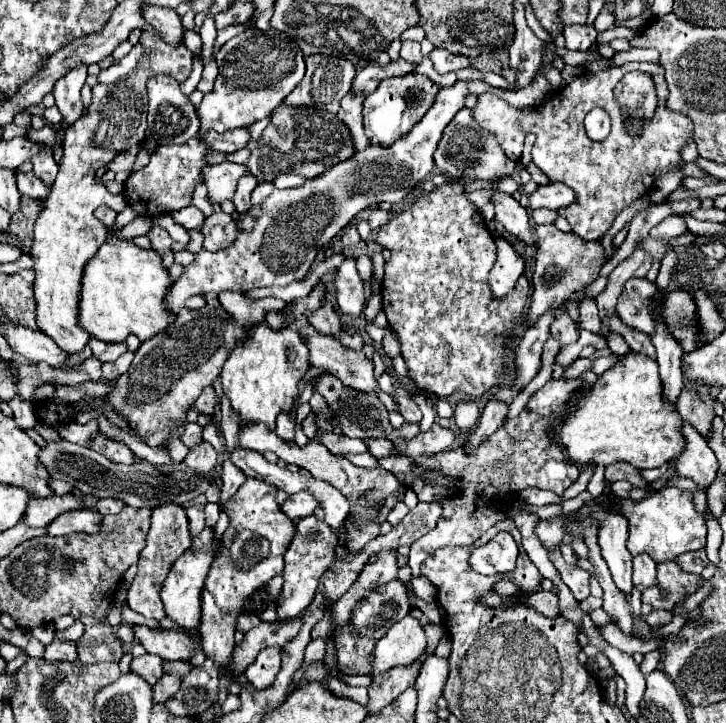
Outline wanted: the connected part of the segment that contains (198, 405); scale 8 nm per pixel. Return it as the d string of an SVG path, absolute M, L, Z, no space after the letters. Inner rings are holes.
M208 386L208 388L204 388L204 392L196 398L196 402L192 404L192 408L200 410L200 414L204 414L204 416L210 416L210 414L214 412L214 404L216 404L216 402L218 402L218 400L216 400L216 396L214 396L214 388Z

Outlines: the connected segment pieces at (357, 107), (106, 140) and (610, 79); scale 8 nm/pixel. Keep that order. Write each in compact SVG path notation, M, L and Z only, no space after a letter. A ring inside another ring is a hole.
M348 92L342 98L342 106L338 110L338 118L350 128L352 138L354 138L354 146L356 150L364 150L370 142L364 134L364 126L362 126L362 102L364 102L366 94L364 92Z
M142 30L140 44L144 48L144 54L138 62L138 68L124 82L96 84L92 88L92 106L88 110L88 118L80 118L64 130L64 142L62 142L64 158L60 164L60 172L52 186L52 194L46 198L44 212L40 212L40 218L36 220L36 226L34 226L34 242L32 242L30 254L34 258L32 270L36 276L34 278L36 326L40 332L50 336L60 346L60 350L64 350L68 354L82 352L86 342L90 340L90 334L86 330L80 330L80 326L76 324L76 302L78 302L80 274L82 274L84 262L88 262L88 258L92 258L92 254L96 252L96 246L100 246L100 242L104 242L108 236L108 228L104 228L100 222L96 222L94 210L98 206L110 206L116 213L120 213L126 207L126 200L122 194L110 194L106 190L106 186L96 184L94 172L100 166L106 166L120 152L126 152L128 148L142 144L144 132L146 132L146 108L148 108L148 96L144 92L146 80L156 74L173 74L173 77L182 83L192 72L192 54L186 50L186 46L178 46L176 50L172 50L172 46L164 46L164 42L160 42L160 38L150 30Z
M630 62L596 74L584 70L566 86L554 90L542 104L534 106L528 116L522 116L518 108L506 104L502 98L490 96L490 92L482 92L478 94L478 102L472 108L472 116L480 128L494 134L496 142L508 158L519 160L526 133L536 134L536 142L532 146L532 162L550 178L550 182L562 182L568 188L576 190L574 202L566 208L560 208L558 216L566 218L572 226L572 232L576 232L580 238L596 240L610 230L614 218L626 206L630 206L636 198L644 196L654 186L656 178L668 172L676 172L672 168L684 164L680 158L680 146L692 140L692 124L688 124L688 118L684 118L684 114L666 108L666 96L668 88L664 80L664 68L660 64ZM634 70L652 76L658 94L658 108L654 116L642 124L640 134L632 138L626 128L626 114L614 98L614 86L625 74ZM596 106L604 108L612 120L612 130L602 142L590 140L582 124L584 116Z

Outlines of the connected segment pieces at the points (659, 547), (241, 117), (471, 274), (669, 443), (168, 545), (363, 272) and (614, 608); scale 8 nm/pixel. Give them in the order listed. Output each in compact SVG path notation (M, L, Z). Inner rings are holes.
M662 488L656 494L640 500L640 502L632 502L632 500L620 500L618 496L596 496L592 506L586 508L594 508L594 516L598 520L600 526L600 518L604 518L604 506L608 506L608 502L616 502L616 506L620 506L630 522L630 538L628 538L628 550L630 554L650 554L652 560L656 562L664 562L664 560L674 560L676 556L690 552L690 550L700 550L706 546L706 522L704 518L694 510L692 498L688 492L682 492L678 488Z
M250 28L228 40L216 54L218 78L212 94L206 94L200 108L200 130L232 130L266 118L304 76L304 54L296 42L278 30Z
M442 184L438 188L434 188L432 192L420 196L410 208L406 208L404 212L400 212L398 216L394 216L392 220L388 220L376 234L376 242L384 248L390 250L390 260L386 262L384 266L384 278L382 278L382 290L380 290L380 296L382 296L382 312L386 314L388 318L388 324L390 328L396 332L398 336L398 344L400 344L400 354L406 362L406 368L408 368L408 376L414 380L414 384L422 390L422 392L430 392L434 394L436 398L440 400L448 400L454 392L462 392L462 394L468 394L472 398L480 398L482 394L486 394L490 388L494 388L500 378L502 378L502 360L506 356L506 344L510 342L510 336L508 332L516 330L522 322L524 322L524 310L528 306L528 298L530 298L530 290L532 286L528 286L528 280L523 274L522 278L518 279L518 284L514 286L514 290L506 296L506 298L494 298L492 296L492 290L488 286L488 272L492 270L494 266L494 260L496 260L496 246L494 246L494 236L488 232L486 228L486 222L482 218L482 214L478 212L478 208L466 198L466 192L464 192L464 186L462 184Z
M630 352L606 370L576 410L556 428L556 442L568 450L576 466L628 462L636 468L658 468L684 450L682 418L662 396L656 360Z
M176 504L158 506L152 510L152 526L146 538L146 548L140 554L138 560L138 572L128 588L128 606L134 612L144 614L146 618L164 618L164 608L160 602L160 582L164 582L170 566L190 548L190 534L188 534L188 518L186 510L182 510Z
M361 256L356 261L356 267L364 282L371 279L373 276L373 264L369 256Z
M590 516L590 526L586 526L582 530L582 538L584 538L584 544L588 546L588 560L590 564L594 566L596 570L596 578L604 590L604 604L602 608L606 610L606 614L614 620L614 624L624 632L624 634L632 634L632 616L630 616L630 604L626 602L626 596L618 590L618 586L614 584L612 576L610 576L610 570L608 570L608 564L600 558L600 548L598 548L598 542L596 542L596 522L592 522L592 516Z

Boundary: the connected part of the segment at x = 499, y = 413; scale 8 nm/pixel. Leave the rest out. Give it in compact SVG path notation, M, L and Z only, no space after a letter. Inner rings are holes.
M490 398L478 420L476 432L466 436L464 442L480 442L480 438L488 438L488 434L494 434L506 422L506 416L508 416L508 404L496 398Z

